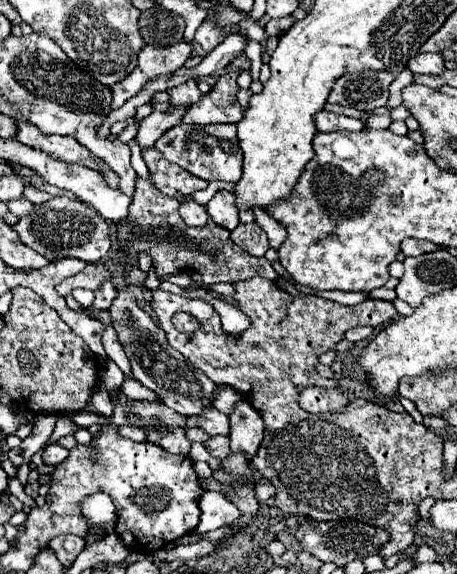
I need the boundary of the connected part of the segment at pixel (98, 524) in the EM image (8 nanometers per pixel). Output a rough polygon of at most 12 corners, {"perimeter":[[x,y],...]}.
{"perimeter":[[106,493],[86,497],[82,513],[92,521],[86,543],[106,537],[116,513]]}

